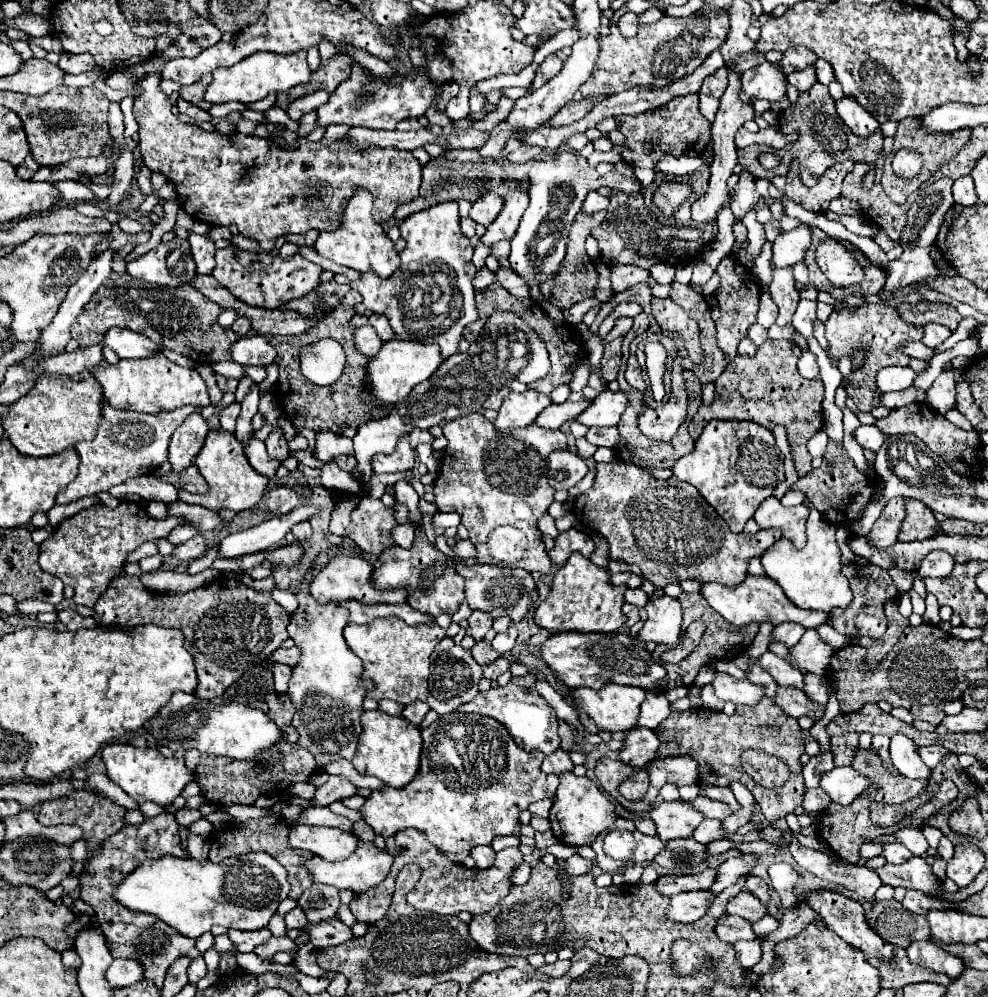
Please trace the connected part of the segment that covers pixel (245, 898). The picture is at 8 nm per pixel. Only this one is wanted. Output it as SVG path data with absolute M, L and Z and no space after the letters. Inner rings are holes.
M244 853L238 857L228 857L220 863L212 863L210 859L198 861L194 857L174 857L164 855L160 859L146 859L140 867L128 873L122 883L114 889L114 901L124 905L134 913L150 913L162 919L166 925L174 927L178 933L186 937L200 937L202 933L210 931L214 925L222 925L226 929L240 929L240 931L256 931L264 929L270 917L276 913L278 903L288 897L290 883L286 869L268 853Z

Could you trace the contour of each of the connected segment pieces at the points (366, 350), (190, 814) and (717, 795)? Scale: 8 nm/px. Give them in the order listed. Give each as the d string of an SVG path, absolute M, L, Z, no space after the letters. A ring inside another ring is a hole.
M364 325L354 331L354 345L362 355L372 357L378 353L378 347L382 345L382 341L376 337L376 331L370 325Z
M184 807L184 809L180 809L180 811L176 811L176 821L180 823L180 825L184 825L184 827L190 827L194 821L198 821L202 815L200 815L200 811L198 809L188 809L188 807Z
M712 785L712 787L704 789L704 795L710 797L710 799L716 799L716 801L722 801L722 803L730 805L732 809L738 809L738 801L736 801L736 797L734 797L730 787L714 787Z

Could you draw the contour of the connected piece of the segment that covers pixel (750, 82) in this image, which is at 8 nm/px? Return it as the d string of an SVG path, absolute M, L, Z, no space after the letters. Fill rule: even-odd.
M762 63L750 71L744 71L740 75L742 91L748 97L766 99L766 101L778 101L786 93L786 75L772 63Z

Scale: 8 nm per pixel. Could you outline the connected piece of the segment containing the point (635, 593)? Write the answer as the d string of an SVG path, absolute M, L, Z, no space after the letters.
M626 589L624 597L626 597L626 603L636 605L638 609L642 609L646 605L646 601L648 601L648 595L642 589Z

